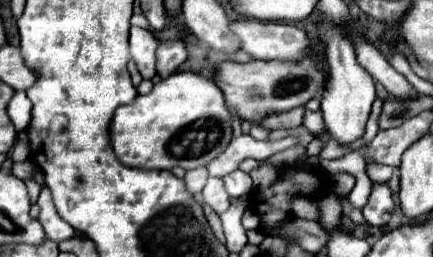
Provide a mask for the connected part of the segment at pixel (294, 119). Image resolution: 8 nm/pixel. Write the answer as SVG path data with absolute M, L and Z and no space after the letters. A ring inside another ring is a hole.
M303 106L289 110L289 112L283 112L283 114L269 114L261 122L261 126L267 126L271 130L275 130L275 128L297 128L303 124L303 114L305 114Z

